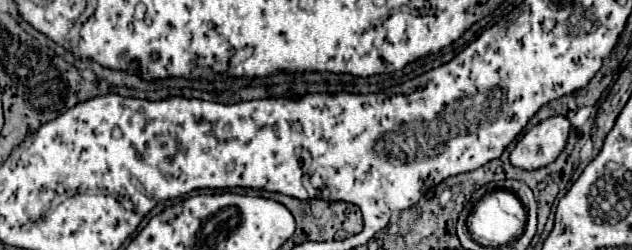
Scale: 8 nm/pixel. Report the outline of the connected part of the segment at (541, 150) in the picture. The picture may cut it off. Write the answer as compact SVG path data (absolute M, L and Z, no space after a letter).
M552 116L536 124L510 152L510 164L522 170L538 170L552 164L564 150L568 132L570 122L564 116Z

